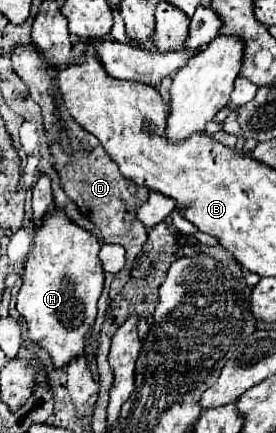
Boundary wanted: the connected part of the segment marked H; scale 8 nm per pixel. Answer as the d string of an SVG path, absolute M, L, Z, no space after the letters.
M52 209L36 227L34 249L24 267L16 309L26 321L28 339L50 355L56 369L64 369L72 359L84 355L86 335L96 321L96 303L104 287L98 251L96 237L68 221L58 209Z

